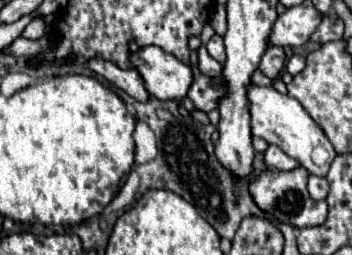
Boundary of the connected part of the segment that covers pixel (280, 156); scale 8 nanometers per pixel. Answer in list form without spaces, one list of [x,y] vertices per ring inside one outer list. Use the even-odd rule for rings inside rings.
[[[269,145],[267,151],[265,151],[265,163],[273,169],[279,169],[279,171],[291,171],[295,167],[299,167],[299,163],[295,159],[291,159],[289,155],[285,155],[279,147],[275,145]]]

